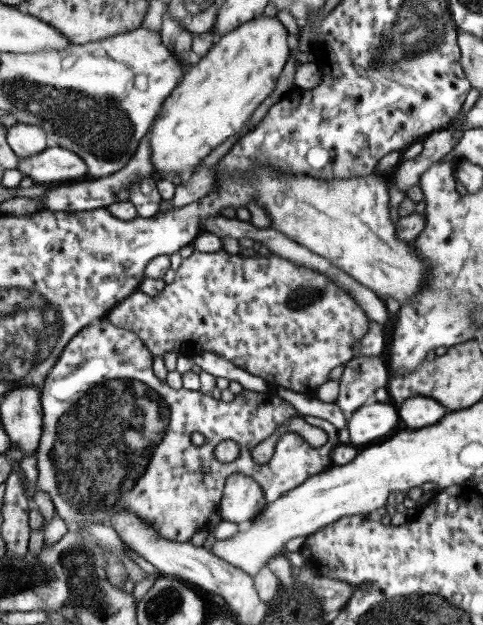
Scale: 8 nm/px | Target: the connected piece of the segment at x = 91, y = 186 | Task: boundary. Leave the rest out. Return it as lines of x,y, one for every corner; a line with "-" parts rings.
149,133
140,139
135,153
119,171
101,177
101,179
95,179
95,181
81,181
81,183
61,185
61,187
57,187
57,183
55,183
49,186
49,190
46,190
43,196
35,197
35,201
41,203
46,211
74,213
79,211
92,211
101,207
106,208
111,203
115,203
115,201
127,200
129,184
132,184
137,179
152,179
152,174
154,173
153,168
155,167
151,165
151,161
148,161
149,143
147,143
147,136
149,136

